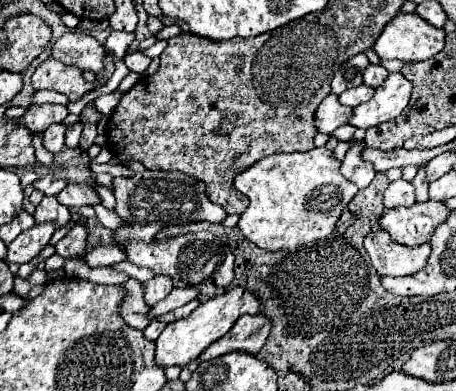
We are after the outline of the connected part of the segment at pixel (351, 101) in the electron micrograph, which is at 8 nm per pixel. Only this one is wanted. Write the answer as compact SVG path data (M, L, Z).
M359 85L359 87L353 87L353 89L347 89L343 95L339 95L339 103L341 105L347 105L347 107L357 107L365 101L369 101L373 97L375 89L369 87L369 85Z

